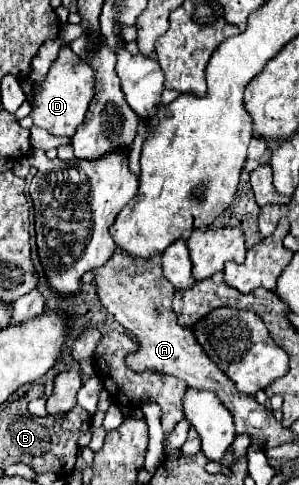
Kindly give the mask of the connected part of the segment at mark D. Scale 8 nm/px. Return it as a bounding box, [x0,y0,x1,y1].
[32,45,94,137]

